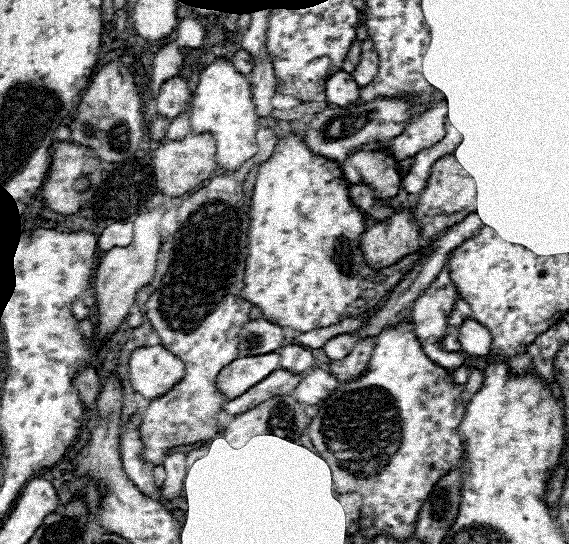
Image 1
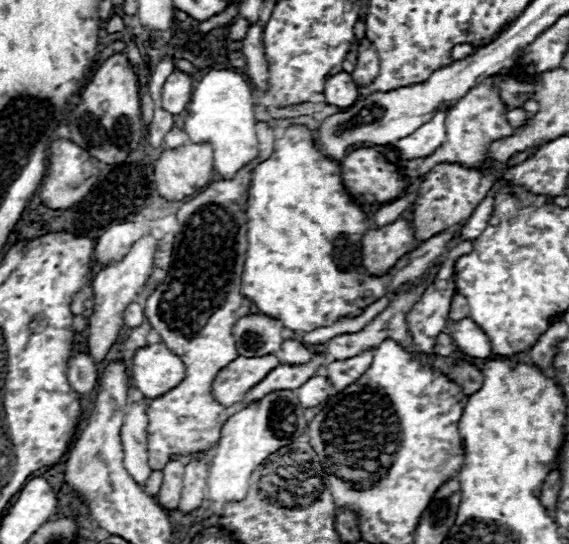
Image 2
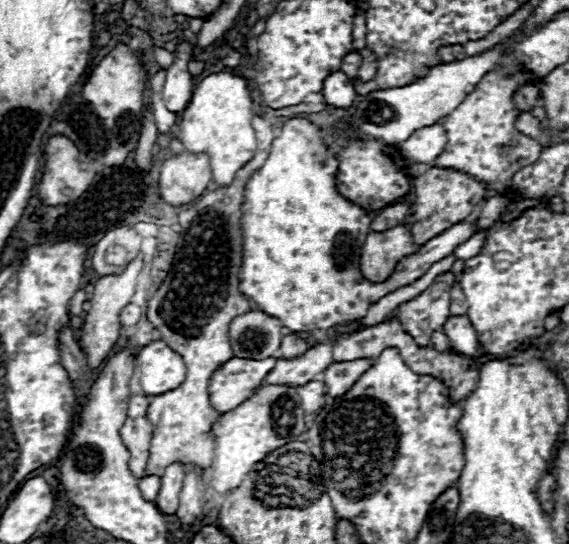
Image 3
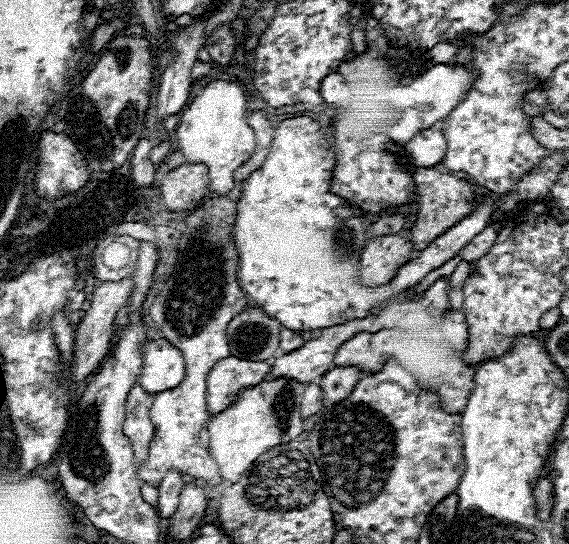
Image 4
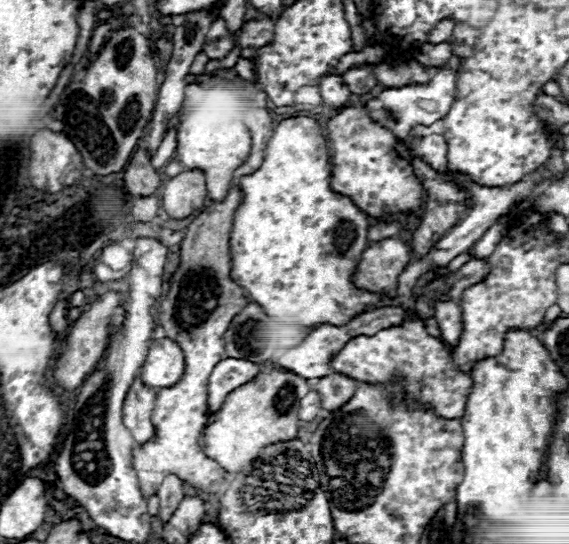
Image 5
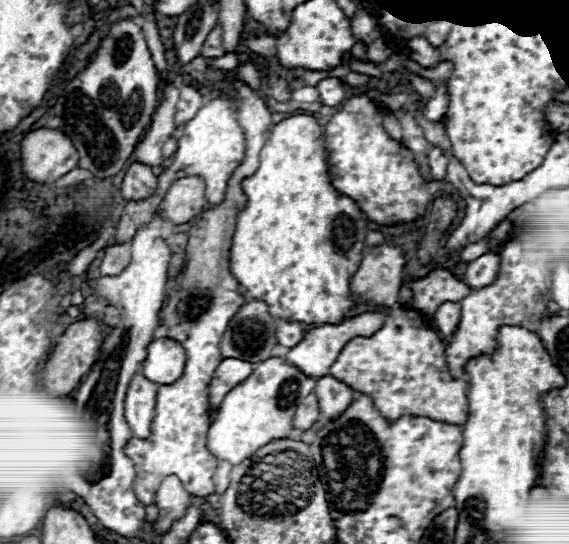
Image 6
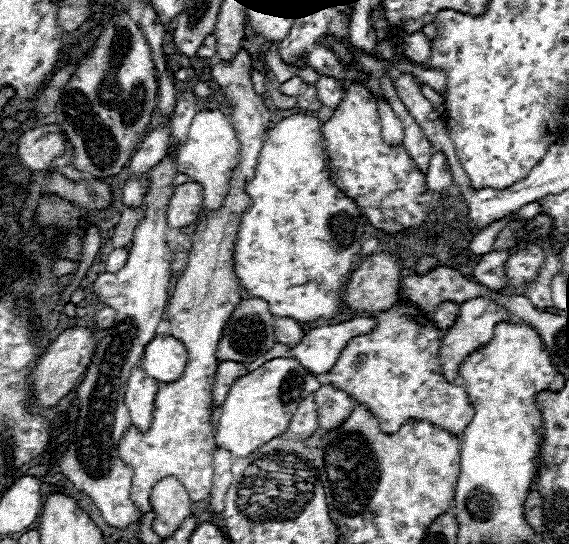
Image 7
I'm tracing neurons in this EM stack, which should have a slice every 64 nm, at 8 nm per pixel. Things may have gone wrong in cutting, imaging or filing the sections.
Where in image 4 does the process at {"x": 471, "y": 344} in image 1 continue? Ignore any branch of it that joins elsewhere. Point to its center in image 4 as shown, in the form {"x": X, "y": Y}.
{"x": 454, "y": 328}

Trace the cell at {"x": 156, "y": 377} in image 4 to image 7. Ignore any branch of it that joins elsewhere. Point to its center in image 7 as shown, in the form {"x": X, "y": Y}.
{"x": 165, "y": 359}

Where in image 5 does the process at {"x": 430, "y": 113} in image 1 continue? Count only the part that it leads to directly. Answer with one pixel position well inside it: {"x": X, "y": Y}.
{"x": 433, "y": 148}

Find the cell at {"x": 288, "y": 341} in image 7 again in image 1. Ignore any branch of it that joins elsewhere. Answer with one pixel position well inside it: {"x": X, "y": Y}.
{"x": 295, "y": 359}

